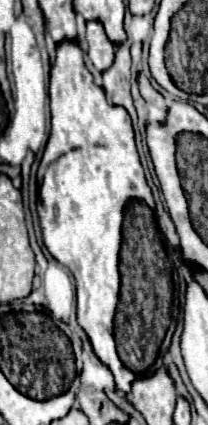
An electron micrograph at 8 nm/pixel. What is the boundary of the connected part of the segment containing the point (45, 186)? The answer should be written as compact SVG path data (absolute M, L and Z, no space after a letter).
M62 41L56 47L56 61L49 82L52 131L44 157L38 167L38 185L40 185L38 215L40 215L42 239L50 255L72 271L78 291L78 323L88 335L96 357L112 371L116 389L128 395L130 385L134 383L136 377L134 373L124 369L116 353L116 343L112 333L114 309L118 305L118 289L120 289L118 263L120 263L120 245L122 245L122 219L124 219L124 209L130 201L138 199L154 209L154 198L138 159L130 115L126 113L126 109L110 105L104 97L104 91L94 85L92 75L84 65L84 53L80 45Z

